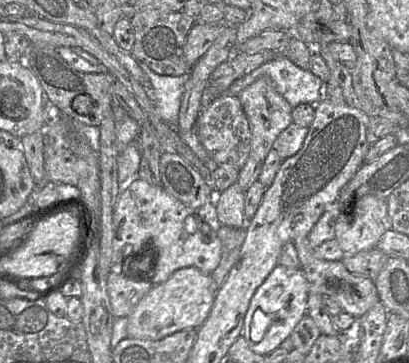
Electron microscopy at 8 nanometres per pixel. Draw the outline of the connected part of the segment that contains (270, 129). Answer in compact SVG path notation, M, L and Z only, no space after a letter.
M262 77L243 89L237 95L251 131L251 150L249 157L263 163L273 148L273 143L279 134L285 130L292 121L291 105L276 91L273 82L268 77Z

